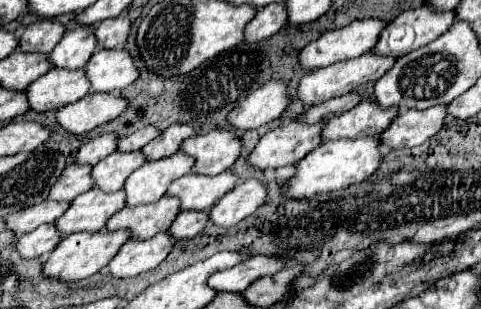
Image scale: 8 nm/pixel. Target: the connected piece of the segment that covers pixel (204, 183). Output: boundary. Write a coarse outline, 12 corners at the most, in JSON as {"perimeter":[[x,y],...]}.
{"perimeter":[[186,174],[166,196],[180,200],[180,212],[212,208],[238,178]]}

